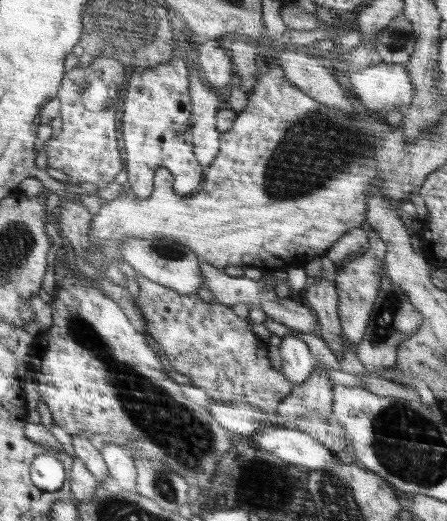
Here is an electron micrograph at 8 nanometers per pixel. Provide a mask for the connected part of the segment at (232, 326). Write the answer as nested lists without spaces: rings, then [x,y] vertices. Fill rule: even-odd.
[[[123,260],[117,265],[125,278],[137,280],[139,299],[136,304],[146,321],[146,332],[162,346],[170,365],[177,372],[189,377],[193,386],[207,391],[215,401],[247,402],[276,414],[284,398],[292,393],[293,383],[285,374],[271,368],[265,342],[259,340],[257,350],[257,336],[251,332],[247,318],[243,320],[235,316],[232,308],[219,302],[203,302],[196,294],[179,294],[153,282]]]

